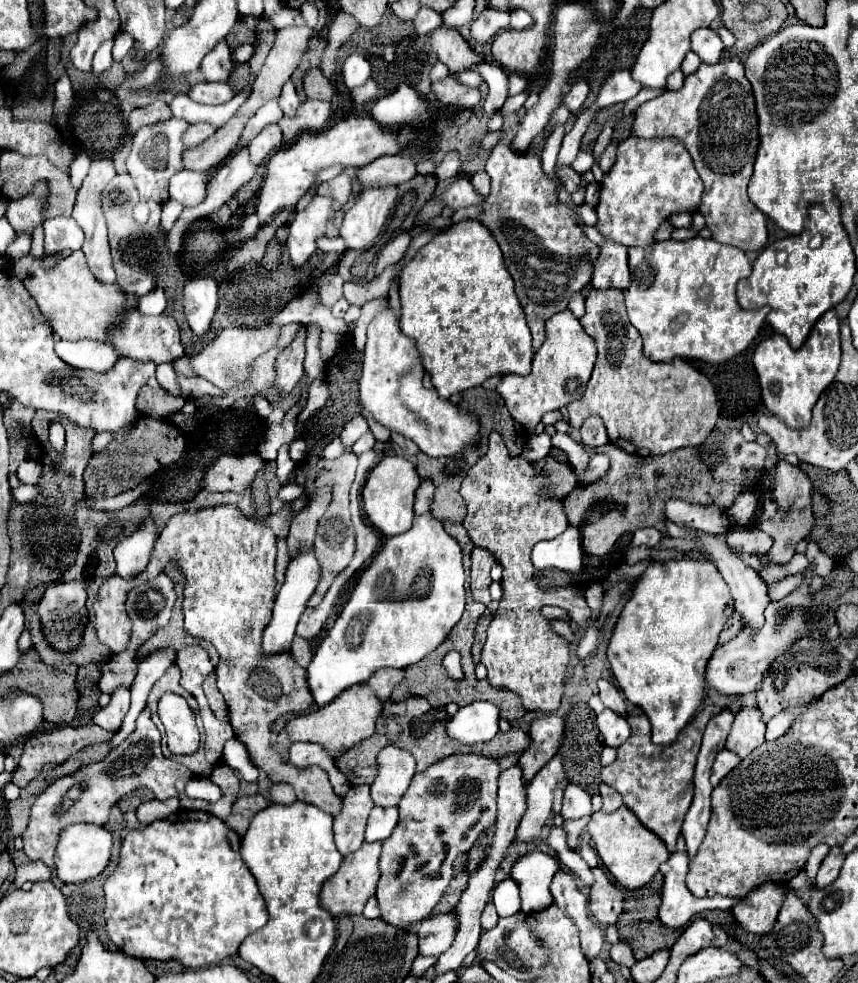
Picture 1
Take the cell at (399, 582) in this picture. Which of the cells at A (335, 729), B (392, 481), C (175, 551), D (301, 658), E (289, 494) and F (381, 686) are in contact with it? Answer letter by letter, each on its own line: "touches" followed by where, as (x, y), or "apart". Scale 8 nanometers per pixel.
A: touches (341, 693)
B: touches (403, 531)
C: touches (308, 686)
D: touches (310, 660)
E: apart
F: touches (384, 667)

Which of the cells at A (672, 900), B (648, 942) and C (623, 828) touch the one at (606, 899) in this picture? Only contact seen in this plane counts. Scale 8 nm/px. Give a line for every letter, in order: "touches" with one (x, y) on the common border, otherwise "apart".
A: apart
B: touches (622, 905)
C: touches (611, 876)

